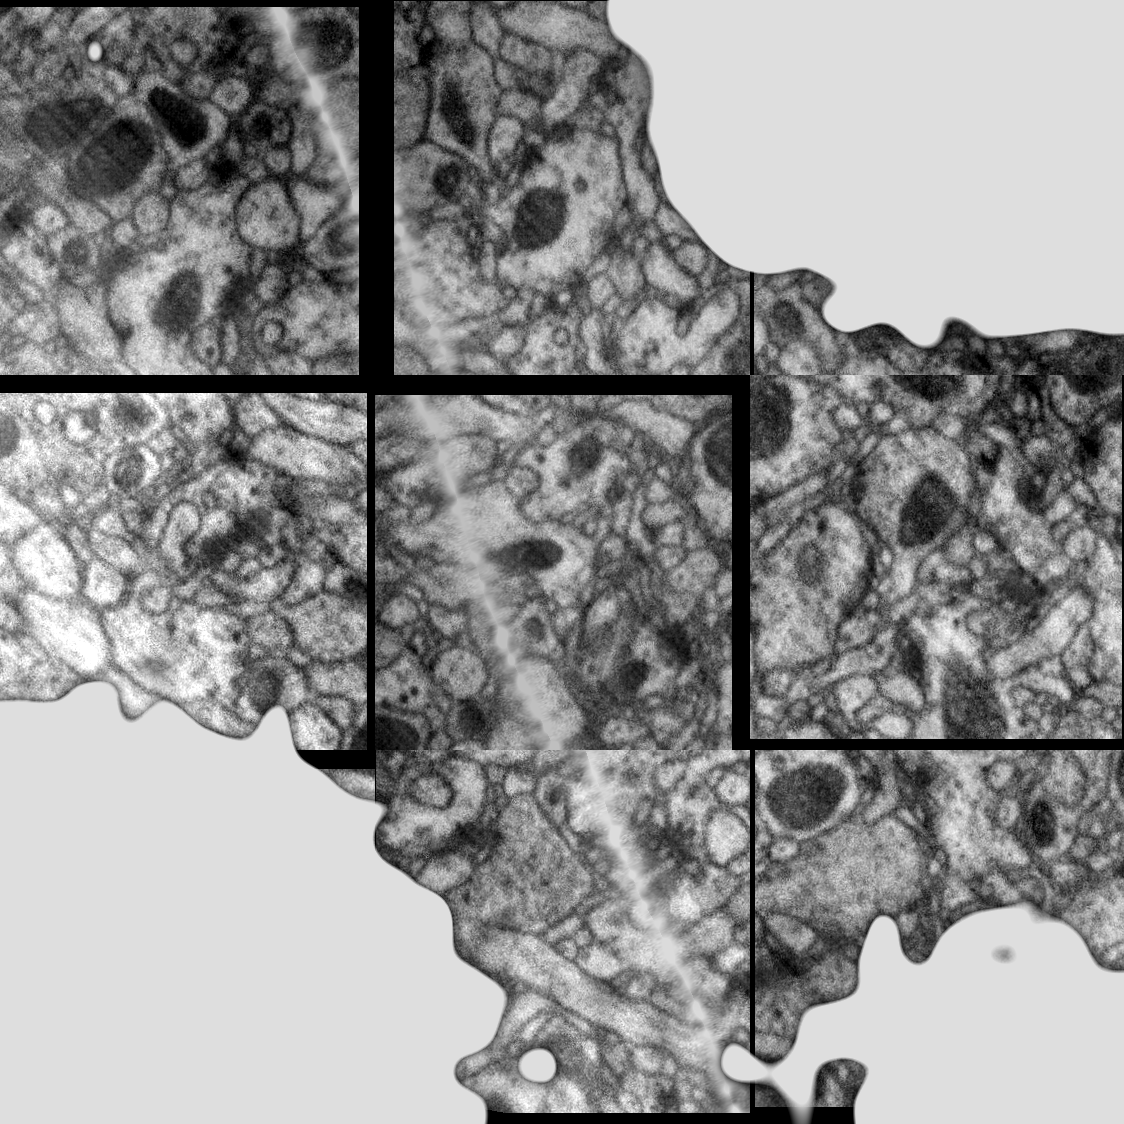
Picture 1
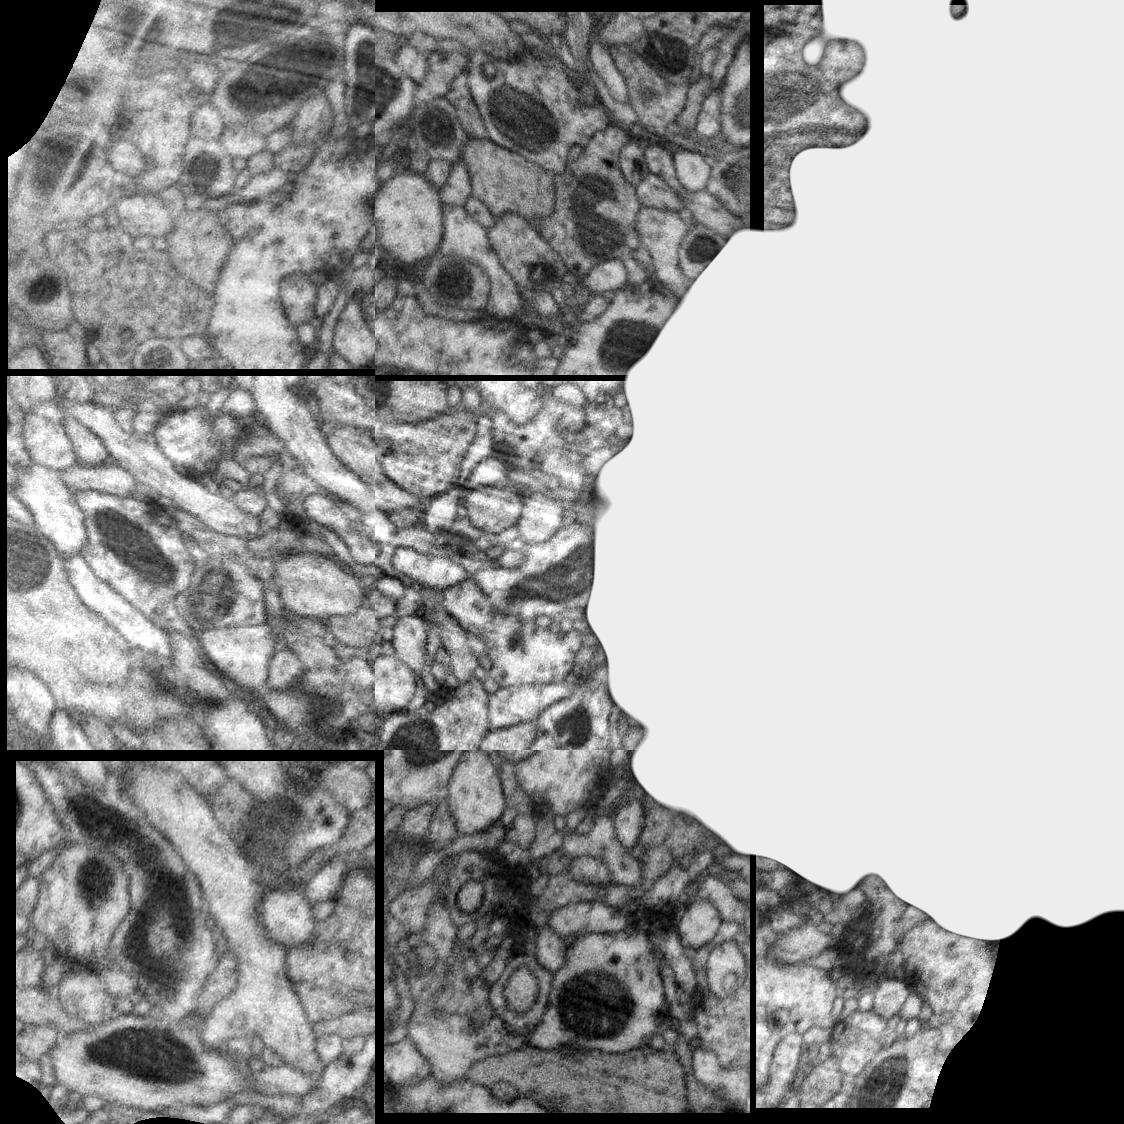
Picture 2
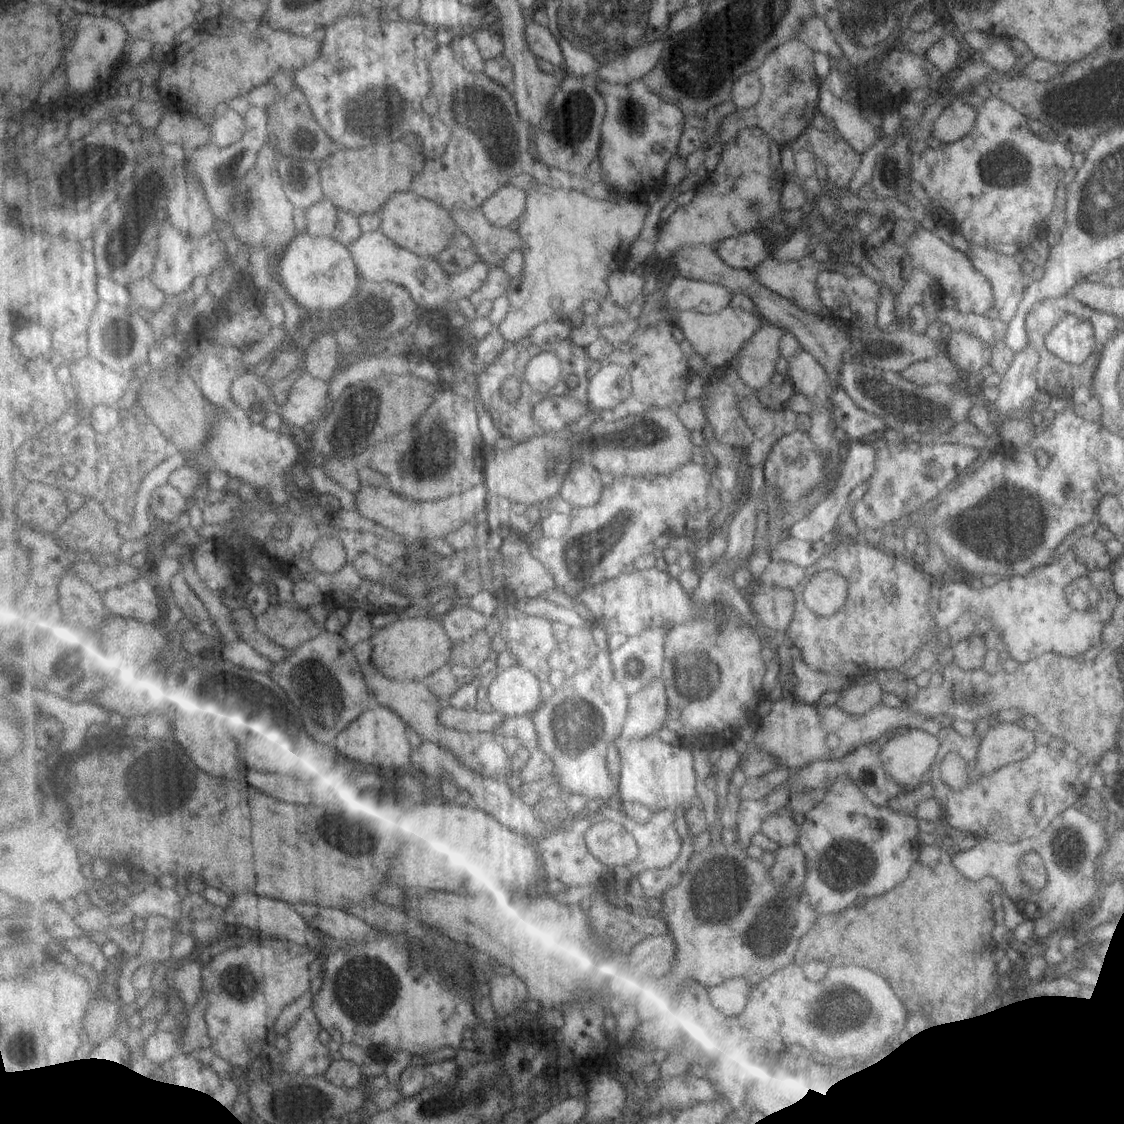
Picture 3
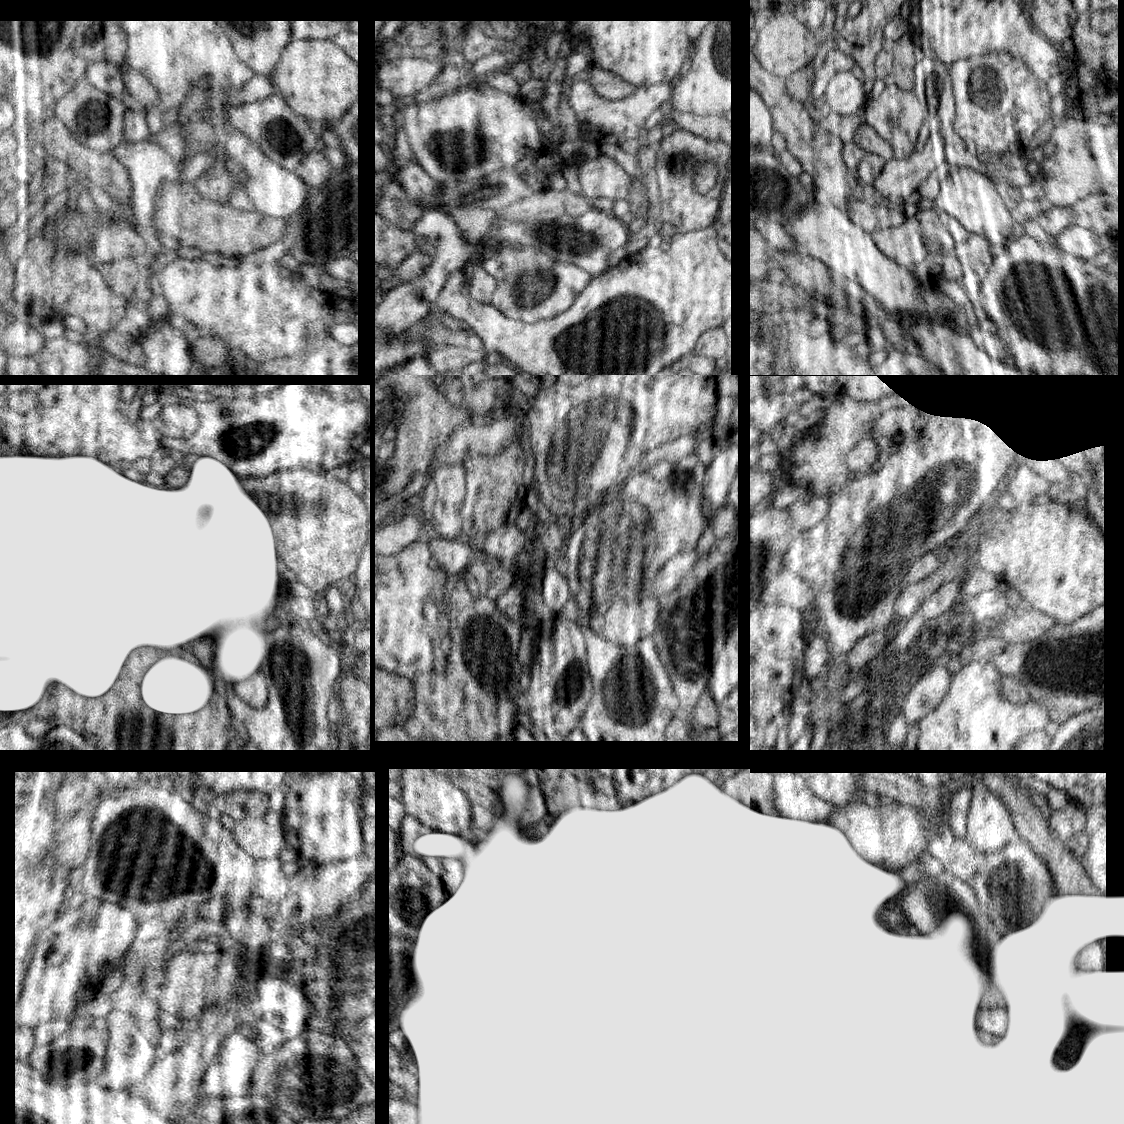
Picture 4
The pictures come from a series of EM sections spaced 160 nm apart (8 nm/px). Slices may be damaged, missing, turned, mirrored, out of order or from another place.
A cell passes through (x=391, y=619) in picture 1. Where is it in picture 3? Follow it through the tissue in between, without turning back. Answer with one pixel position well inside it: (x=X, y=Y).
(x=461, y=623)

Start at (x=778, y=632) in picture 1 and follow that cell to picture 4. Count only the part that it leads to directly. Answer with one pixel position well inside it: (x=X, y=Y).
(x=80, y=418)

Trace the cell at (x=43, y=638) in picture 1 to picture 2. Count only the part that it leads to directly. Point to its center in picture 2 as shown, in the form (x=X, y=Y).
(x=57, y=515)

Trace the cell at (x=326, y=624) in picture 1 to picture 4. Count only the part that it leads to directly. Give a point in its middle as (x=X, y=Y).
(x=783, y=44)

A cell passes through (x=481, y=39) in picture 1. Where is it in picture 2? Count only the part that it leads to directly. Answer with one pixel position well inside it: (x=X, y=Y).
(x=634, y=167)

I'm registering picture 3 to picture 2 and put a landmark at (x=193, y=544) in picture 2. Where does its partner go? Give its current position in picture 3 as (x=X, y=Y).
(x=281, y=667)

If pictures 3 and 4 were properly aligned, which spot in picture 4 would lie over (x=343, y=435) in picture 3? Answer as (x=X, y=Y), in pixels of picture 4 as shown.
(x=333, y=231)

